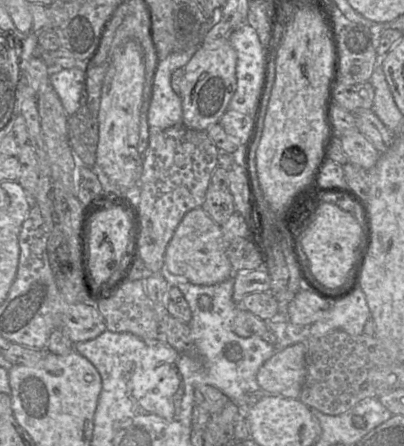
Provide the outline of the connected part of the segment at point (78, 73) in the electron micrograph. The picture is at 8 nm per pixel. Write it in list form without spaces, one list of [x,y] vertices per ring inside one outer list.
[[[84,64],[70,69],[50,68],[50,83],[56,91],[68,116],[74,114],[80,105],[81,92],[86,80]]]

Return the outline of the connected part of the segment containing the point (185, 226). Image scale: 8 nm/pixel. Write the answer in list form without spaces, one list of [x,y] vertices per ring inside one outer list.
[[[201,207],[187,212],[177,226],[166,248],[165,269],[176,276],[177,281],[188,281],[201,286],[215,285],[234,275],[226,255],[221,226]]]

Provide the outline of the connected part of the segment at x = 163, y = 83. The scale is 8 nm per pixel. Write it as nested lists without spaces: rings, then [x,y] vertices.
[[[199,48],[177,51],[159,60],[152,86],[148,109],[149,134],[182,124],[182,101],[171,86],[172,73],[184,67]]]

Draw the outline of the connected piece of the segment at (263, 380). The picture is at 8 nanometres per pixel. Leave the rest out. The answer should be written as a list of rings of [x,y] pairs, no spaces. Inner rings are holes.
[[[300,342],[277,349],[257,373],[264,394],[299,398],[306,378],[306,343]]]

